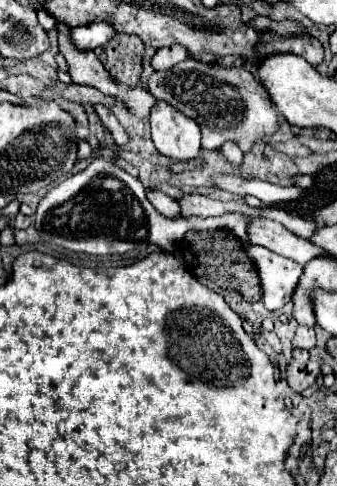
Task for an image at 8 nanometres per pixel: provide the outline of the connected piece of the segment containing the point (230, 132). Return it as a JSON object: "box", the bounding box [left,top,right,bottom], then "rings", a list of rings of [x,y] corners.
{"box":[149,59,277,151],"rings":[[[187,59],[167,71],[153,73],[149,79],[149,91],[155,99],[175,105],[199,123],[205,149],[219,149],[225,141],[235,141],[241,151],[249,151],[257,139],[277,131],[275,107],[267,97],[267,91],[251,71],[243,71],[241,67],[223,67],[217,63],[203,65],[201,61]]]}

